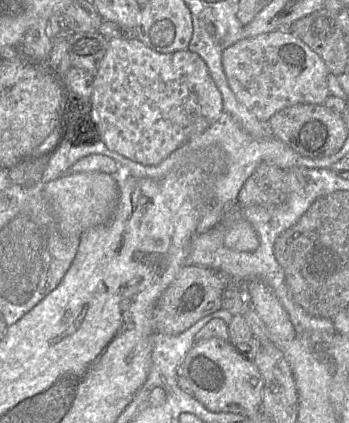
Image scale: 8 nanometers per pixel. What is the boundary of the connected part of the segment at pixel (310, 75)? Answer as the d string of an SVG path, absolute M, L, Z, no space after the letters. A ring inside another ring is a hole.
M277 29L252 38L242 38L224 50L223 69L237 100L262 122L281 109L300 103L323 104L330 96L327 86L329 71L320 56L289 30Z

